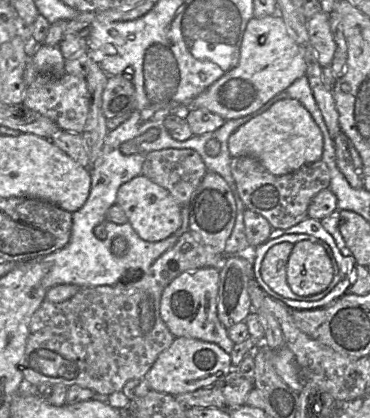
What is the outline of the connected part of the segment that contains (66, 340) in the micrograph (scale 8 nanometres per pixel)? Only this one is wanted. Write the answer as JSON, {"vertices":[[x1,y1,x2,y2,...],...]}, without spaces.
{"vertices":[[188,230,142,276,139,274,134,279,112,286,81,288,73,297,63,302,44,301,32,315,29,324,25,354,21,361,24,384,37,386,50,383,68,387,78,385,91,389,95,394,109,396,122,391,128,381,145,378,157,357,169,348,175,339,160,315,164,289,185,271,206,267,215,267,220,271,224,257,224,253,203,244]]}

